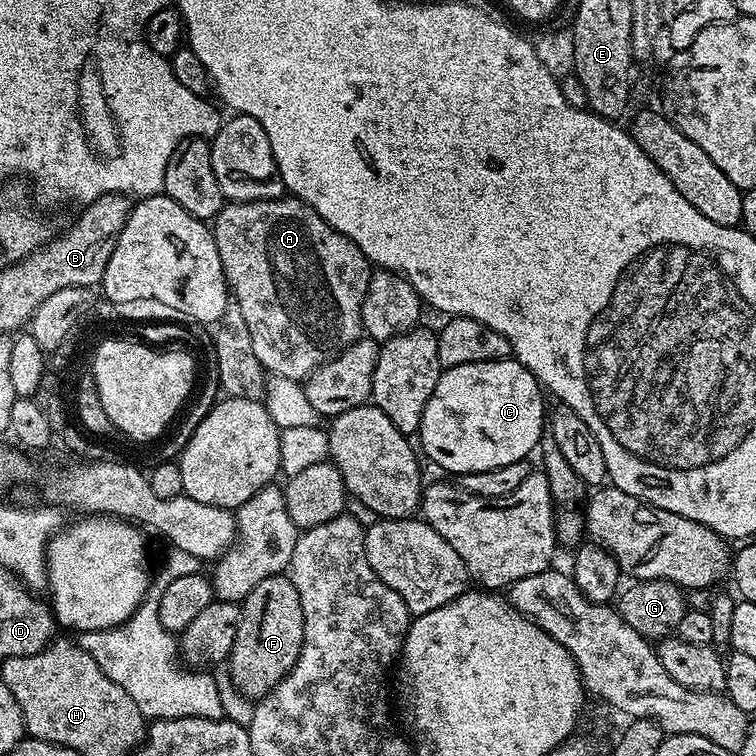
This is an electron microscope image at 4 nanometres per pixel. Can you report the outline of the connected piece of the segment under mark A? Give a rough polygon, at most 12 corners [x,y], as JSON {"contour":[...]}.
{"contour":[[295,198],[212,237],[265,373],[361,339],[373,265]]}

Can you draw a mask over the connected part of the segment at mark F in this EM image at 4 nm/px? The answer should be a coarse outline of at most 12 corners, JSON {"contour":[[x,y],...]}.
{"contour":[[284,574],[240,604],[226,661],[259,701],[296,665],[304,615]]}

